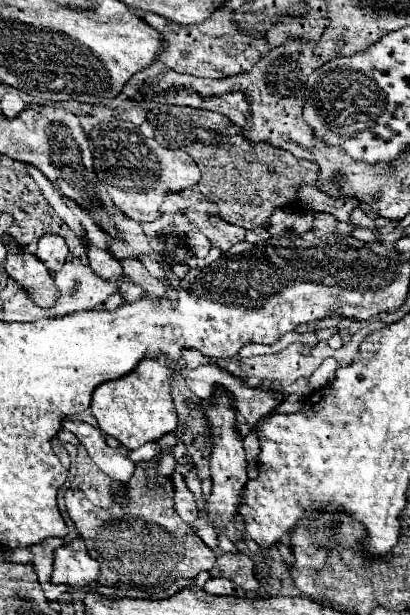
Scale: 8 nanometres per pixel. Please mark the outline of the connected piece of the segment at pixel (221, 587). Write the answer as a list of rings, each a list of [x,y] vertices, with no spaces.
[[[208,579],[202,589],[208,595],[236,595],[236,597],[246,597],[246,591],[242,587],[236,587],[234,583],[226,581],[226,579]]]

